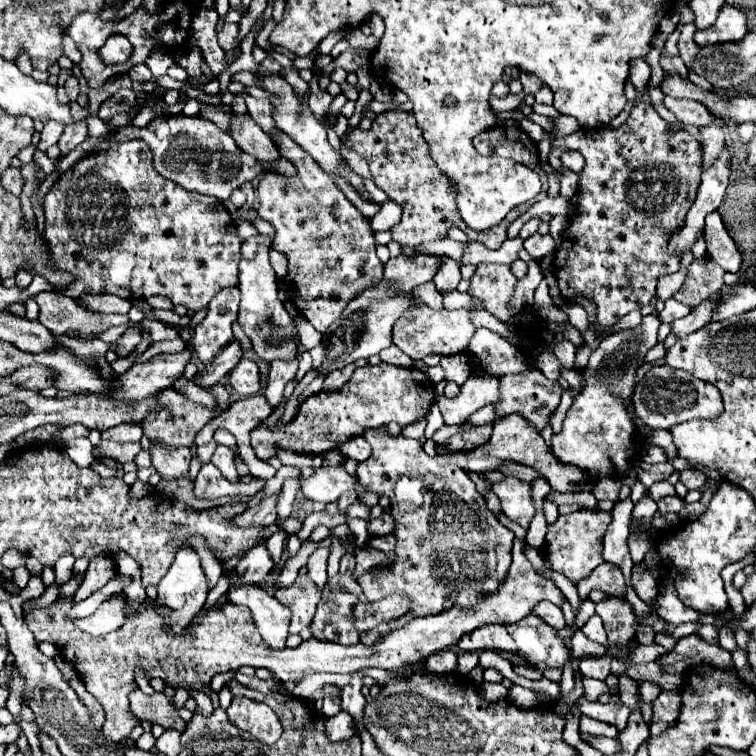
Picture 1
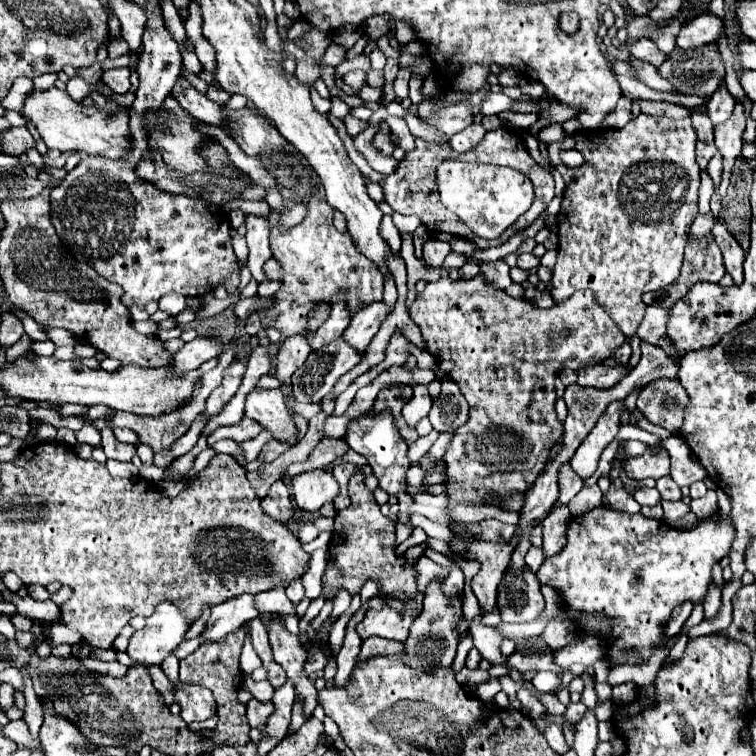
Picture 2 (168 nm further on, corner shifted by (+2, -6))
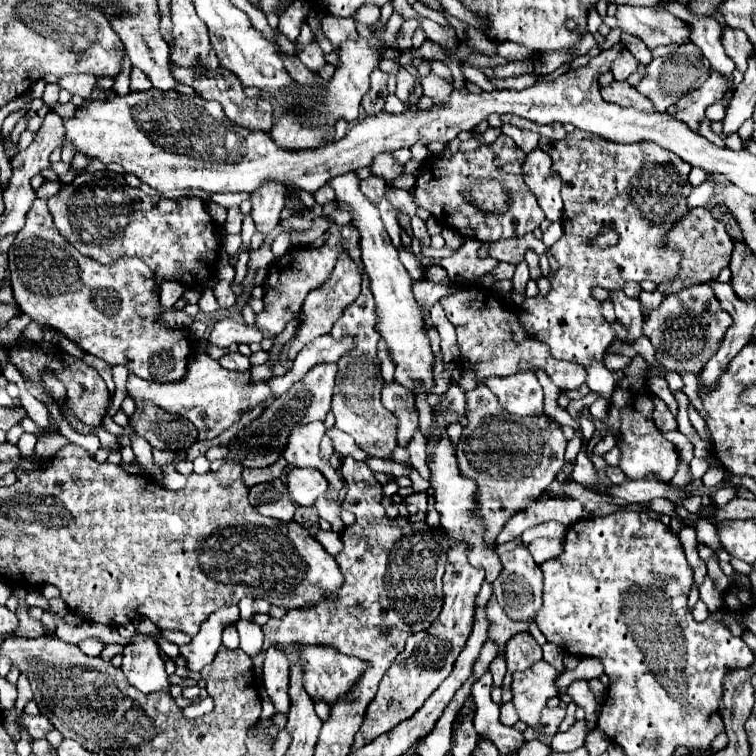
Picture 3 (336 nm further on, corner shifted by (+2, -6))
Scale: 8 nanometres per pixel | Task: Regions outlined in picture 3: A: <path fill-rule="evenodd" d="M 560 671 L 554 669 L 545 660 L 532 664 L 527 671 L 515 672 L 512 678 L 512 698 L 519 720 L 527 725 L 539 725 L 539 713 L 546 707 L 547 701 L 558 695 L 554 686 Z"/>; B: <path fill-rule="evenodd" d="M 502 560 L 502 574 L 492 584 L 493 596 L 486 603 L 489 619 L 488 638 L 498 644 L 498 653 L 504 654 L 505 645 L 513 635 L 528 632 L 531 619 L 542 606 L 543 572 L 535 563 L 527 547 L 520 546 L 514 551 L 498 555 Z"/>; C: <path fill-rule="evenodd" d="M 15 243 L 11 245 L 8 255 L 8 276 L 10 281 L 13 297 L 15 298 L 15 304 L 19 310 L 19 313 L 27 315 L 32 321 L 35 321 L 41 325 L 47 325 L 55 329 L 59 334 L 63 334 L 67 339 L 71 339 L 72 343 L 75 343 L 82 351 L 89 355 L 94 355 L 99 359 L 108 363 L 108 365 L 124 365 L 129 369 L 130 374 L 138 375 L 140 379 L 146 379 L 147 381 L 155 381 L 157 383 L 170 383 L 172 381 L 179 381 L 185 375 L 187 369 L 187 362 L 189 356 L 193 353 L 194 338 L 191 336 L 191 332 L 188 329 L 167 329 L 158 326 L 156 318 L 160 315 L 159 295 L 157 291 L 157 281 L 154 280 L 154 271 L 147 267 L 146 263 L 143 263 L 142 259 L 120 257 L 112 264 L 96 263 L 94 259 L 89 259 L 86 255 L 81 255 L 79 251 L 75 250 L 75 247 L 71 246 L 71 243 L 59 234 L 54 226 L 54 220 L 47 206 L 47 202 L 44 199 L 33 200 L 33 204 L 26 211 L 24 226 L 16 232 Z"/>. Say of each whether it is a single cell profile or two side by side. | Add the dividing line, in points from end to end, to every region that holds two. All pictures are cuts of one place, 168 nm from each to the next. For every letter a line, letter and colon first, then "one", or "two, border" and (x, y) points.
A: one
B: two, border (492, 596), (510, 618), (527, 622)
C: one

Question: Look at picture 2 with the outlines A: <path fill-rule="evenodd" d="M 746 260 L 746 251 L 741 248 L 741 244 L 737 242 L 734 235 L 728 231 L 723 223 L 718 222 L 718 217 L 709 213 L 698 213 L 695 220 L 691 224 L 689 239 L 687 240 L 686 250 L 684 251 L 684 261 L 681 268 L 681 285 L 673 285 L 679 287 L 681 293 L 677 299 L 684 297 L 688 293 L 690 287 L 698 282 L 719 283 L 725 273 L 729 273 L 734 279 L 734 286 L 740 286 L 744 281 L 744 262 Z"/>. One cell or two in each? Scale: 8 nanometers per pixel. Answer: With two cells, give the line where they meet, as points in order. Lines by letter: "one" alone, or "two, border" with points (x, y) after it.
A: two, border (717, 221), (712, 227), (711, 234), (712, 239), (720, 250), (726, 271)

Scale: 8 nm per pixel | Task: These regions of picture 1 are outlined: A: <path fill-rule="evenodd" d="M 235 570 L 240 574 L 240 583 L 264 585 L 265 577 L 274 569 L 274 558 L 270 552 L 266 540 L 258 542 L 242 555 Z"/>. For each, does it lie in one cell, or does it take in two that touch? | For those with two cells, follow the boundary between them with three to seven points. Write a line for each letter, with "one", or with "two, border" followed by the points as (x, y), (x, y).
A: one

